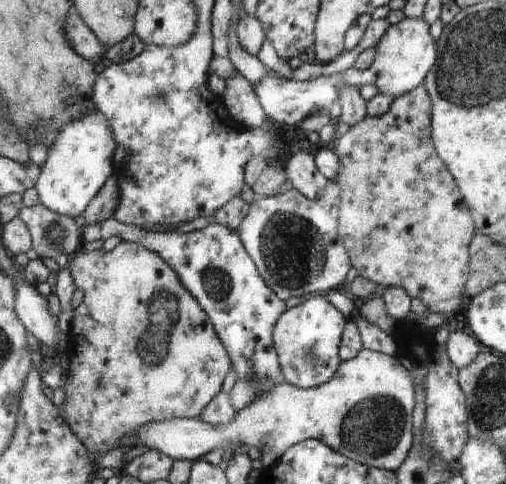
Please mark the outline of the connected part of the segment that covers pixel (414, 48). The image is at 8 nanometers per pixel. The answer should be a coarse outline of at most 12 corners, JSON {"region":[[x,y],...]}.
{"region":[[403,17],[371,67],[340,74],[397,98],[423,84],[439,50],[430,24]]}

